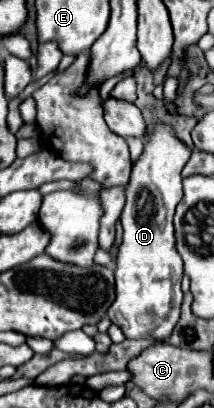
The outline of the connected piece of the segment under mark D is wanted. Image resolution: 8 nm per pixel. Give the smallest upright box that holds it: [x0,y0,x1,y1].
[107,122,191,340]

